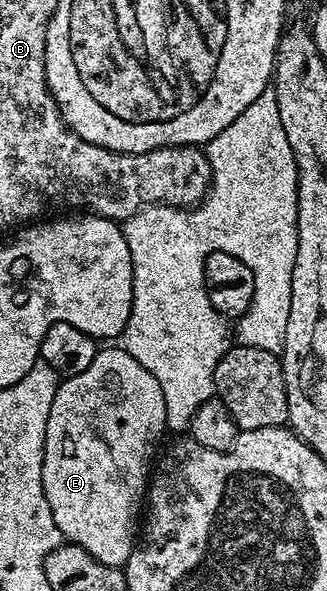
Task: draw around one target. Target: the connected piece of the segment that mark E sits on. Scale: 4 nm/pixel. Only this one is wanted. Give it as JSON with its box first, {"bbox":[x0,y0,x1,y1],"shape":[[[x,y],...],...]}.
{"bbox":[43,345,167,568],"shape":[[[120,345],[102,346],[98,350],[95,361],[91,361],[91,365],[87,365],[87,369],[83,369],[83,373],[75,373],[62,378],[58,382],[55,401],[51,401],[51,413],[47,417],[45,460],[43,461],[43,493],[47,493],[47,505],[51,505],[51,517],[55,517],[55,525],[59,525],[62,536],[68,542],[87,549],[87,553],[91,553],[91,557],[95,557],[95,561],[103,561],[103,565],[124,568],[126,561],[131,557],[135,546],[135,536],[139,531],[139,520],[143,515],[143,504],[147,499],[151,464],[155,459],[153,443],[160,441],[161,434],[166,434],[166,417],[167,409],[163,401],[163,389],[159,389],[159,381],[155,381],[155,377],[151,377],[151,373],[147,373],[147,369],[143,369],[143,365],[139,365],[139,361],[135,361],[135,357],[131,357],[131,353],[127,353],[124,347]]]}

